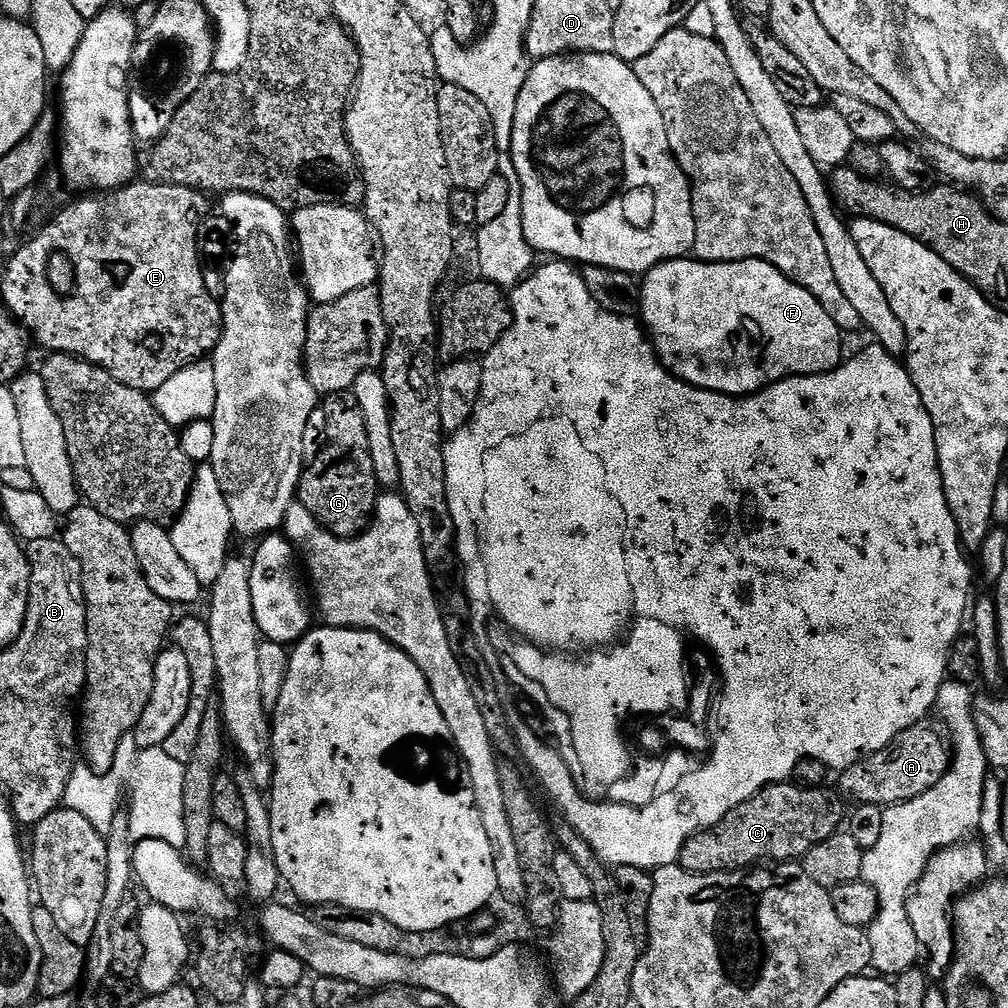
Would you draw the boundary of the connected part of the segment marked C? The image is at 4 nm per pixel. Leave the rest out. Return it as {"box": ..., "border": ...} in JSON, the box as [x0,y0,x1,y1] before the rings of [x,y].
{"box":[678,782,846,876],"border":[[[795,782],[770,784],[746,802],[734,806],[722,822],[712,828],[701,827],[684,843],[678,854],[679,867],[693,872],[695,876],[705,876],[715,872],[742,872],[755,869],[765,862],[799,861],[818,842],[826,842],[835,832],[841,831],[846,820],[845,801],[831,787],[802,788]]]}

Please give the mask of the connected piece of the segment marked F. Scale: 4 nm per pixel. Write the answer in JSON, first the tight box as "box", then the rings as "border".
{"box":[638,258,842,396],"border":[[[695,258],[666,260],[663,264],[654,266],[649,272],[643,273],[642,283],[639,285],[638,312],[642,317],[643,327],[651,339],[652,347],[656,350],[656,357],[672,375],[677,376],[680,380],[685,380],[688,384],[693,384],[695,388],[701,388],[707,392],[717,392],[723,396],[750,396],[754,392],[761,392],[762,389],[777,384],[779,380],[784,380],[788,376],[822,374],[834,370],[842,362],[842,355],[840,356],[842,333],[840,327],[834,322],[834,318],[830,318],[830,314],[826,314],[826,310],[822,310],[822,302],[818,302],[818,298],[814,298],[814,294],[810,294],[810,290],[788,280],[774,266],[761,260],[739,260],[721,264],[708,264],[704,260]]]}

